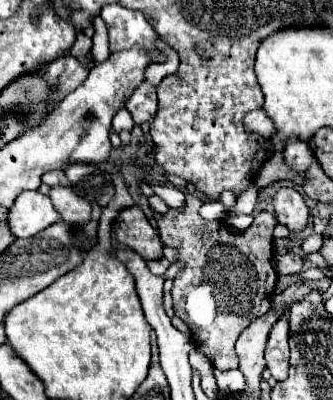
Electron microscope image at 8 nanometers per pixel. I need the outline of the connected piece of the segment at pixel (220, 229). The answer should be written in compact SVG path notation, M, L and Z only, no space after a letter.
M187 194L183 208L169 208L165 214L155 214L155 222L159 228L161 242L173 250L177 250L179 262L185 262L181 272L173 280L173 306L175 316L179 316L189 328L195 346L211 360L217 370L237 368L235 342L239 334L261 314L265 314L271 306L271 296L275 294L277 272L271 264L273 258L273 228L277 218L273 212L261 212L255 216L253 224L245 232L233 232L221 220L205 220L199 214L203 200L195 194Z

